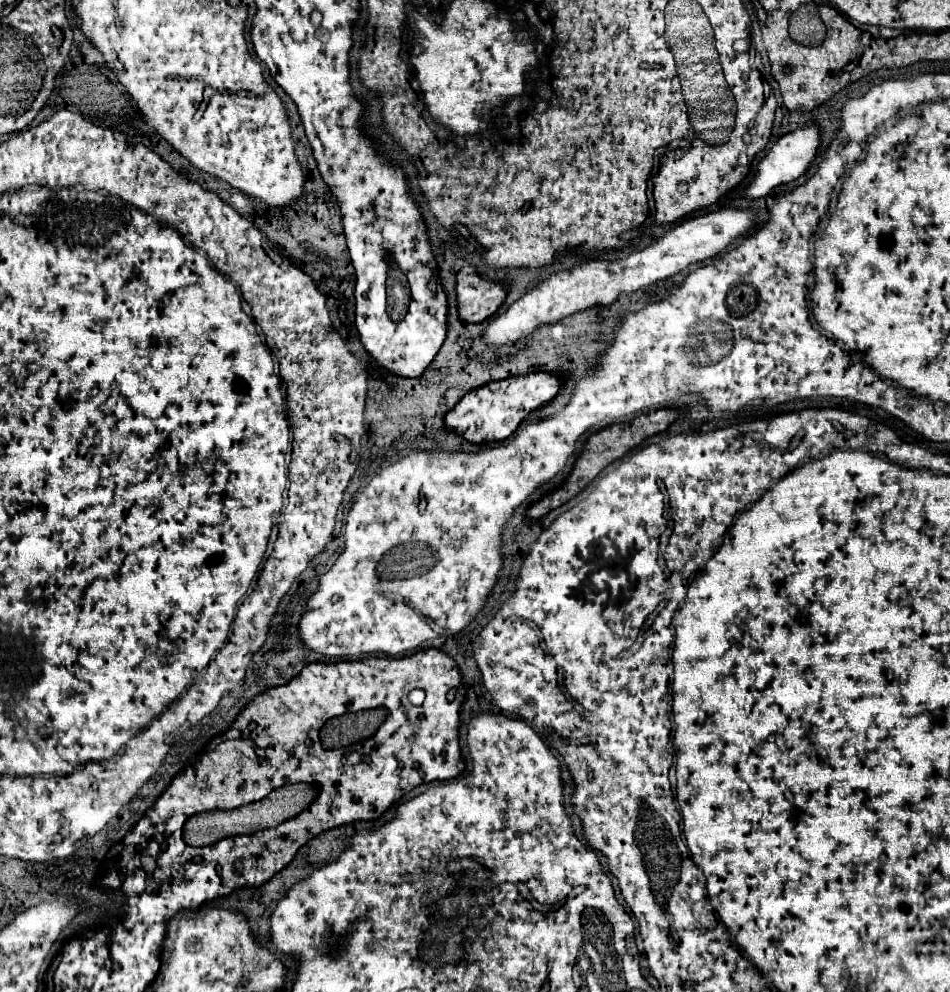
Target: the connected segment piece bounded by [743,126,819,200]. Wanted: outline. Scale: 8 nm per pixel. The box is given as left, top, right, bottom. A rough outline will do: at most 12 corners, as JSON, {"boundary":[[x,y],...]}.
{"boundary":[[817,126],[781,136],[743,190],[747,200],[803,176],[819,146]]}

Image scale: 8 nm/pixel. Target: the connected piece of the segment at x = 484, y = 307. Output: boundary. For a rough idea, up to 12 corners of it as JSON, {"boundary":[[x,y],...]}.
{"boundary":[[477,268],[457,274],[459,314],[483,322],[505,302],[507,282]]}

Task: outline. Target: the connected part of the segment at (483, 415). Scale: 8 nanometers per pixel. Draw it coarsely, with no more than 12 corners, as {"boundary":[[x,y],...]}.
{"boundary":[[511,376],[465,394],[445,422],[465,440],[505,440],[553,400],[561,378]]}

